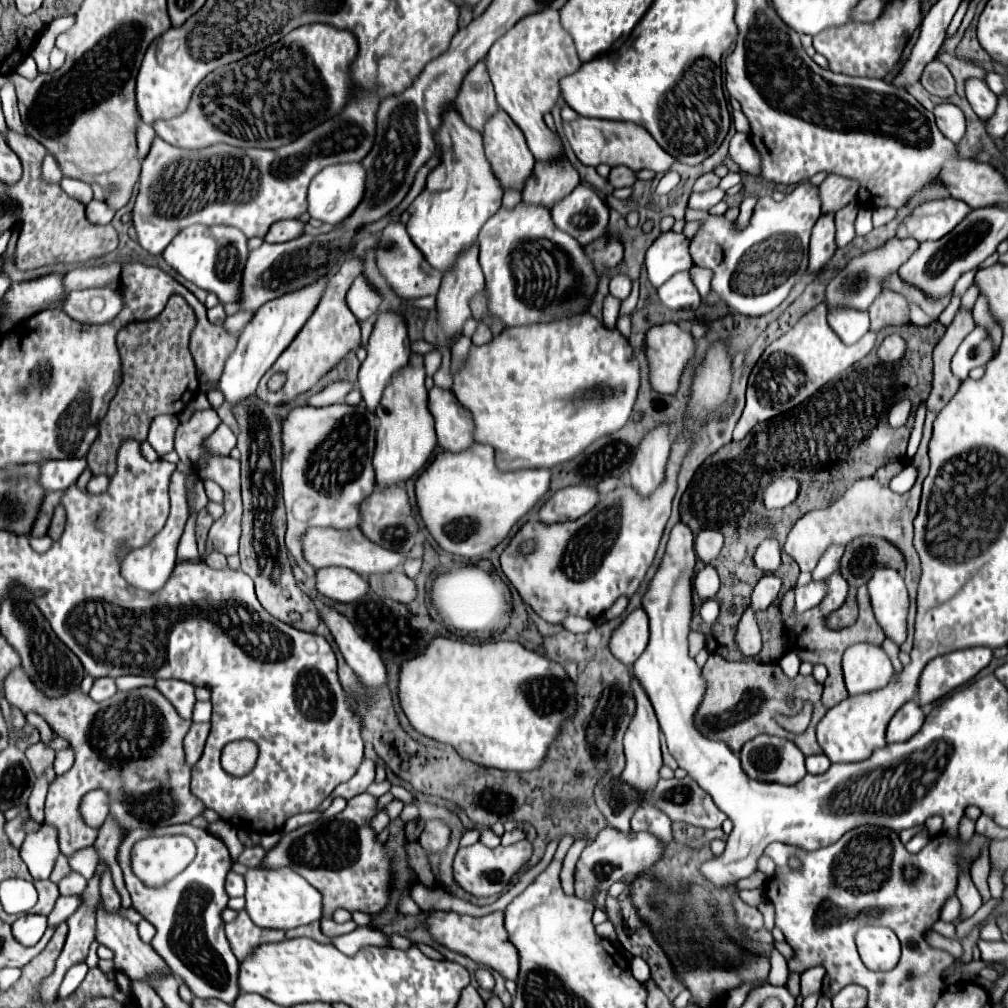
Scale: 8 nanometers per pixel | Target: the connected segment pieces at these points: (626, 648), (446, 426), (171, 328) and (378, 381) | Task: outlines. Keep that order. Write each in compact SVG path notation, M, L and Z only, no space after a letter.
M636 609L614 631L614 635L610 639L610 651L616 659L622 659L622 663L632 667L634 661L646 649L648 639L650 639L648 615L646 615L644 609Z
M432 387L428 391L428 409L434 417L434 425L436 425L436 435L438 435L438 445L446 451L452 453L460 453L466 451L472 443L474 443L474 421L470 411L466 411L452 389L442 389L442 387Z
M172 295L162 315L148 323L128 323L118 333L118 349L122 357L124 381L112 399L106 417L98 423L98 437L88 451L88 467L94 475L112 475L116 467L116 451L124 439L146 441L150 423L156 415L178 415L198 393L198 377L188 339L196 317L182 295Z
M380 313L378 321L374 325L374 331L370 335L366 351L368 351L368 357L360 365L360 373L358 373L358 389L362 393L364 405L368 407L368 411L374 413L380 399L382 399L382 395L384 395L384 389L388 387L392 377L410 363L412 351L410 351L408 329L406 329L404 319L398 313Z

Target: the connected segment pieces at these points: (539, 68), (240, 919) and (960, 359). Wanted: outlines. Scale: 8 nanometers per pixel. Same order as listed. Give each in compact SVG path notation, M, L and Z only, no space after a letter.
M546 9L522 19L516 23L502 39L498 39L486 57L486 71L492 79L496 101L510 119L522 129L528 149L536 161L560 161L566 157L560 135L550 131L542 119L548 113L556 99L560 97L560 79L572 75L580 67L580 59L574 49L572 35L562 27L560 13Z
M246 909L238 911L238 917L226 923L226 937L230 941L232 953L242 961L254 953L264 943L278 943L284 941L286 935L282 931L266 931L252 923Z
M976 327L966 339L960 343L954 359L952 359L952 373L960 379L966 379L970 369L986 367L990 359L994 359L994 345L984 327Z

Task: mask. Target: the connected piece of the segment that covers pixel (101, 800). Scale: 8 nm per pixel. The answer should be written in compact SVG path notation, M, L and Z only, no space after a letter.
M90 791L80 805L80 813L87 825L99 828L108 815L108 799L104 791Z

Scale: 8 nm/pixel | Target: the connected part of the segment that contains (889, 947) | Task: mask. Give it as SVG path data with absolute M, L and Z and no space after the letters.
M862 927L856 935L858 953L868 969L890 971L900 959L900 941L888 927Z

